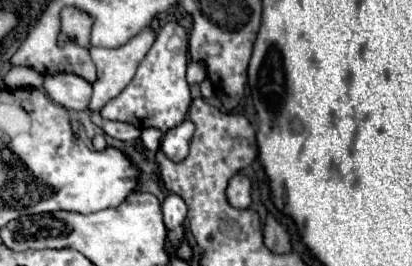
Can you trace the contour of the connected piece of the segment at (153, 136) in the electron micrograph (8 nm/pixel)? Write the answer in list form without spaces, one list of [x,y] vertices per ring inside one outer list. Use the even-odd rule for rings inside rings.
[[[143,129],[139,141],[141,141],[141,145],[143,145],[145,151],[153,151],[153,153],[155,153],[155,151],[159,149],[161,137],[163,137],[163,135],[161,135],[159,129]]]

